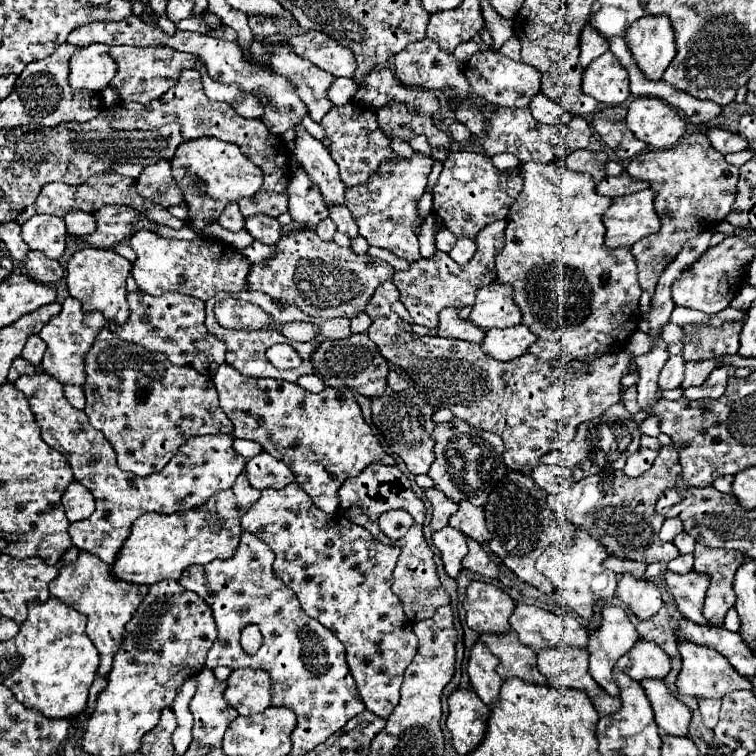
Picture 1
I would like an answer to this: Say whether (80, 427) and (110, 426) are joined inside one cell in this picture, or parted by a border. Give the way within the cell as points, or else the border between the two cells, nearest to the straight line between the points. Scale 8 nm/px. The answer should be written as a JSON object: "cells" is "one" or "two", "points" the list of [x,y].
{"cells":"two","points":[[64,384],[65,399],[71,404],[71,407],[84,411],[91,425],[105,436],[105,439],[115,450],[119,469],[136,475]]}

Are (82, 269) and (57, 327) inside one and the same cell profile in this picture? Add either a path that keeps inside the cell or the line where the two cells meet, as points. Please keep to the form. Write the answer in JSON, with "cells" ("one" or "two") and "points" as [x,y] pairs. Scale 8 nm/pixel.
{"cells":"two","points":[[70,296],[79,300],[87,313],[100,311],[100,314],[103,314],[108,322]]}

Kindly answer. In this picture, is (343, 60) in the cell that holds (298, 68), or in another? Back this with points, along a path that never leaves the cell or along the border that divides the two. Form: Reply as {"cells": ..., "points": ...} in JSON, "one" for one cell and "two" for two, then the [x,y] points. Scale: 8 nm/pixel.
{"cells":"two","points":[[285,40],[284,42],[297,55],[300,55],[303,59],[308,59],[313,65],[320,67],[323,71],[332,73],[336,78]]}

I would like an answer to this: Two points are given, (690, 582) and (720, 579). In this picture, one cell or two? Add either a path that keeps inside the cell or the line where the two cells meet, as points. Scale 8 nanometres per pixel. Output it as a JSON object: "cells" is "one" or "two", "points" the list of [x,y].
{"cells":"two","points":[[694,570],[710,575],[710,585],[708,586],[708,591],[702,608],[703,615],[707,620],[707,624]]}

